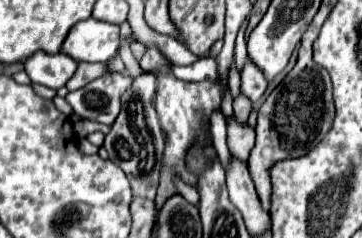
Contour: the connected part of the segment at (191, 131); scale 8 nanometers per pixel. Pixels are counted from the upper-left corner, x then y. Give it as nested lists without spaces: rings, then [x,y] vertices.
[[[147,48],[145,56],[141,58],[141,68],[147,72],[153,72],[157,76],[157,96],[155,96],[155,110],[159,114],[161,120],[161,128],[167,134],[167,146],[165,146],[165,156],[163,156],[163,174],[161,174],[161,182],[159,182],[159,190],[157,190],[157,198],[155,204],[157,208],[171,196],[175,194],[175,186],[173,186],[173,176],[181,174],[181,178],[187,184],[195,184],[195,176],[189,174],[185,170],[185,154],[193,144],[203,142],[205,138],[211,138],[209,134],[209,114],[211,110],[219,108],[221,104],[221,94],[223,94],[223,86],[221,84],[213,84],[213,82],[183,82],[177,80],[171,72],[169,72],[169,62],[163,58],[163,54],[157,48]]]

